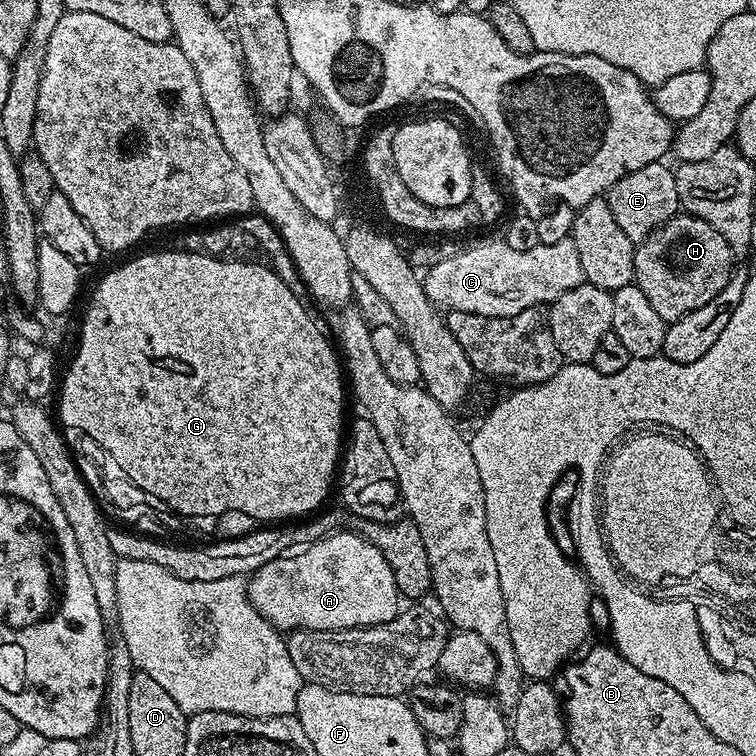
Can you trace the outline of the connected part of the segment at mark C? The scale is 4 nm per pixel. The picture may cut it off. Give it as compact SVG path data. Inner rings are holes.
M496 238L480 240L468 249L460 250L456 257L427 269L422 283L426 294L437 306L445 304L453 313L473 312L476 316L499 318L513 316L527 308L551 305L552 301L566 294L566 290L574 290L574 286L585 283L585 278L582 262L578 262L578 246L574 246L570 238L553 244L539 244L534 250L514 250L503 238Z

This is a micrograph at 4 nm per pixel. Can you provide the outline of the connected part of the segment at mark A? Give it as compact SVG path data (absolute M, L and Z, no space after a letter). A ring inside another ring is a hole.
M340 531L301 547L295 554L267 561L266 566L251 573L247 581L248 600L273 628L340 632L344 628L389 624L400 615L402 597L394 582L394 570L382 558L382 550L355 531Z

